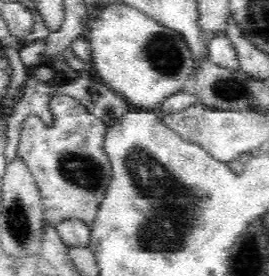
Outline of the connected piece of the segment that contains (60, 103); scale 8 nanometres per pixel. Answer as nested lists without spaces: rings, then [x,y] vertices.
[[[55,94],[50,98],[49,109],[51,122],[45,122],[41,116],[29,116],[23,122],[16,152],[31,168],[49,223],[57,226],[63,220],[73,219],[91,229],[114,178],[113,165],[105,151],[108,126],[70,96]]]

